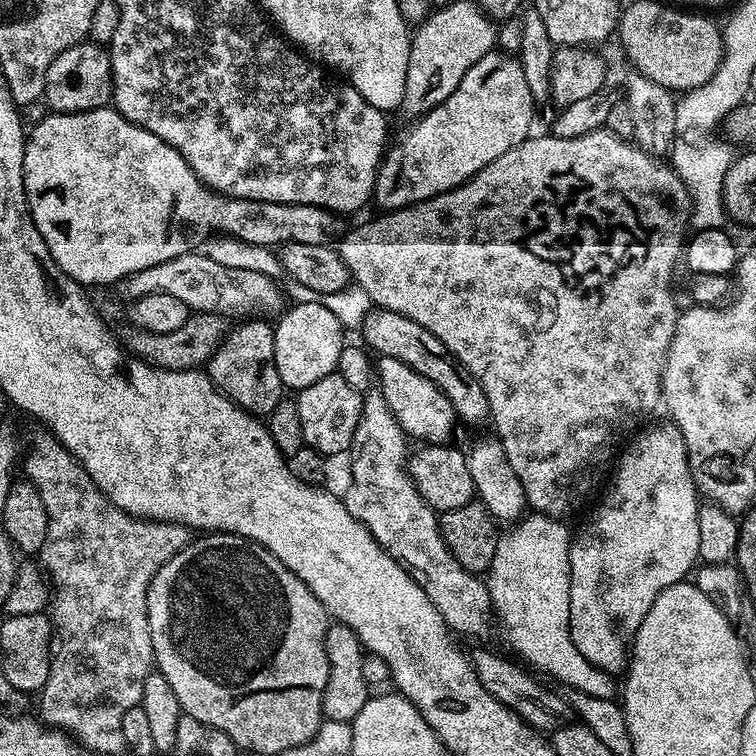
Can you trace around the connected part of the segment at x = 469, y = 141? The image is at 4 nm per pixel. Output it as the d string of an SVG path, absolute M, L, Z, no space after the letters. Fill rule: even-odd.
M499 50L487 52L478 58L478 62L474 62L474 66L470 66L470 70L466 70L466 74L462 74L462 82L458 82L454 94L450 94L446 102L425 112L413 123L416 125L412 133L401 144L387 151L376 173L375 203L380 203L384 210L409 208L412 204L429 200L466 183L478 174L478 170L490 166L494 158L502 158L506 150L514 150L514 146L529 139L533 131L532 109L534 103L519 59Z

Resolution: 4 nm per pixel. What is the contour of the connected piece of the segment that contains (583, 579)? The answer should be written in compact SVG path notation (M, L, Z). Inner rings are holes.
M671 422L656 424L653 428L647 428L645 427L643 430L637 431L631 437L631 440L633 439L632 445L630 445L630 440L627 447L619 453L619 456L621 456L620 461L618 461L619 456L615 461L615 464L617 464L616 473L612 476L612 489L604 496L604 509L593 518L592 525L585 530L584 536L578 537L577 540L575 537L571 541L568 550L570 554L570 638L574 642L574 650L578 650L578 654L582 654L582 658L586 658L586 662L590 662L598 670L609 674L623 673L627 669L630 649L633 640L635 640L638 634L638 626L642 626L642 618L646 618L646 614L650 614L650 606L654 606L654 598L658 598L658 594L662 589L681 583L687 577L684 575L688 571L689 575L697 567L700 560L700 551L698 550L698 514L700 513L701 501L698 499L696 483L688 465L688 451L686 450L686 442L682 438L682 430L678 430L678 426Z

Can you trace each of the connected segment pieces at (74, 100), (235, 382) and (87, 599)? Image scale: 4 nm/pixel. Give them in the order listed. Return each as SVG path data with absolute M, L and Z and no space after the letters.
M81 42L62 50L54 62L46 70L43 103L48 103L53 113L58 112L89 112L95 108L109 107L112 99L112 57L101 45Z
M248 318L237 324L240 325L233 332L231 329L216 347L206 371L216 387L238 407L245 408L257 418L264 418L274 410L274 406L278 406L286 392L283 382L278 378L278 366L274 358L274 328L264 318Z
M36 426L36 429L28 436L28 449L22 452L22 460L24 456L24 472L28 483L36 488L38 497L41 498L45 507L48 525L46 526L45 544L41 546L38 553L39 563L43 569L52 574L56 580L54 582L54 603L50 608L50 618L54 623L54 635L52 637L52 651L50 653L50 674L46 678L44 687L38 693L40 699L39 715L43 717L49 725L57 726L66 732L73 734L75 739L84 747L91 749L94 754L100 752L121 752L125 751L124 739L122 738L122 717L126 715L126 710L140 707L140 699L142 698L142 682L148 677L148 673L153 671L154 661L152 658L152 643L150 642L150 626L148 625L148 587L154 578L154 574L158 574L158 570L166 562L170 562L170 558L174 558L174 554L178 554L190 543L189 529L183 524L167 524L161 520L141 520L130 515L129 512L123 512L118 506L111 504L108 499L98 490L98 486L90 478L90 474L86 474L86 470L79 464L77 460L66 450L66 446L62 446L62 442L58 442L58 438L53 436L47 428Z

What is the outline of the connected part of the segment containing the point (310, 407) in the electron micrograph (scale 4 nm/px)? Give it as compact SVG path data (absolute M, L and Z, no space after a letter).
M339 372L326 374L326 378L318 378L318 382L299 389L294 399L298 406L298 418L302 418L302 434L307 447L325 458L336 456L339 452L347 453L353 447L352 439L358 430L364 398Z

